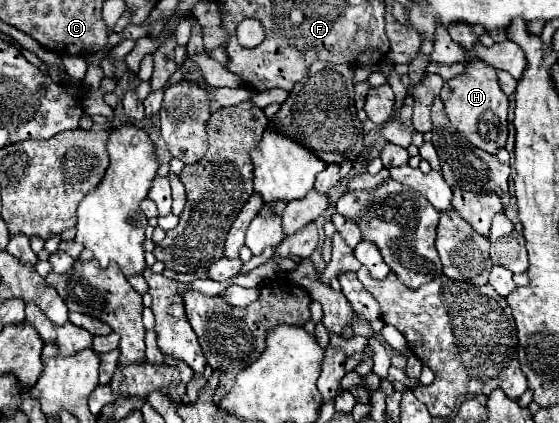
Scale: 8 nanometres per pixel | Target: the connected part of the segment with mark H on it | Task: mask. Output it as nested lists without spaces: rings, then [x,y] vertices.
[[[477,60],[465,66],[465,72],[447,80],[441,90],[441,100],[451,124],[477,148],[497,154],[499,148],[507,142],[507,110],[509,98],[499,88],[497,72],[489,64]]]

